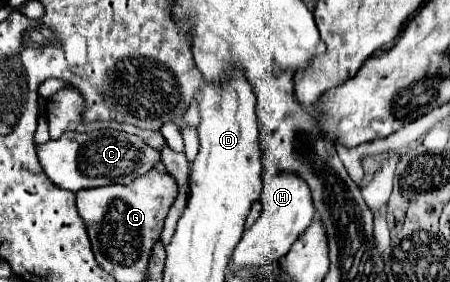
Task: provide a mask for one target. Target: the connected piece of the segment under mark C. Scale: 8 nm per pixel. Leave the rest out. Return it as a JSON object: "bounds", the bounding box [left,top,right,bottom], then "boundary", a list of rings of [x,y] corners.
{"bounds":[38,129,160,191],"boundary":[[[102,129],[94,133],[66,133],[56,141],[48,141],[38,145],[38,159],[46,171],[46,175],[62,189],[80,191],[86,187],[102,187],[110,183],[132,183],[136,177],[144,175],[160,161],[160,151],[148,147],[140,137]]]}

